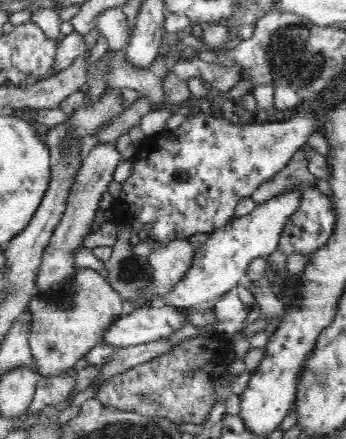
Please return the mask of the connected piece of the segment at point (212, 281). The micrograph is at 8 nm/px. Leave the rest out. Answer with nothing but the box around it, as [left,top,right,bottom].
[163,185,304,310]

